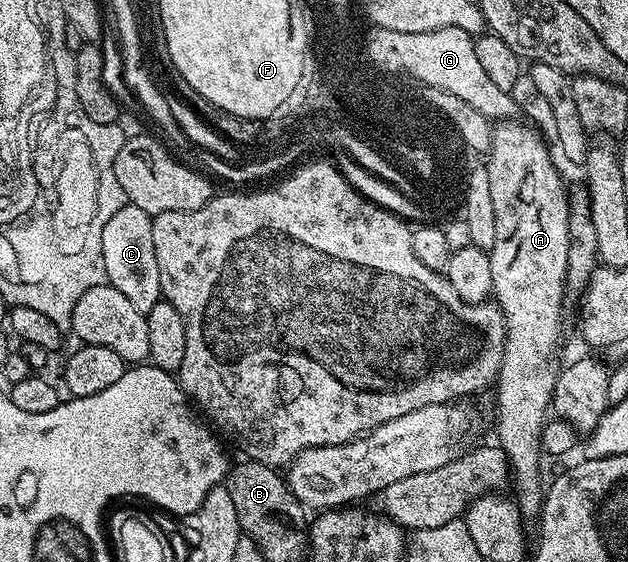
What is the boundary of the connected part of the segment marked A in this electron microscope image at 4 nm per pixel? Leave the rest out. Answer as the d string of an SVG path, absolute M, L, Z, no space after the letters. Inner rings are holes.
M505 120L494 129L491 144L487 151L487 157L489 157L489 162L487 161L487 180L491 184L491 204L495 207L495 244L487 253L491 260L492 297L505 317L505 355L501 361L501 370L497 374L495 383L495 391L497 390L497 438L495 438L495 442L505 454L505 459L509 461L512 473L515 475L515 482L517 478L515 501L522 519L525 520L530 520L529 518L536 519L540 515L543 501L543 482L541 486L540 474L541 456L543 457L542 434L547 425L545 413L548 415L553 405L555 380L562 367L562 363L557 362L557 345L561 342L561 301L565 298L567 273L569 271L569 204L566 191L564 189L561 191L561 178L557 175L557 168L553 164L553 158L549 155L549 150L545 146L548 146L546 139L542 138L532 125L521 120Z

